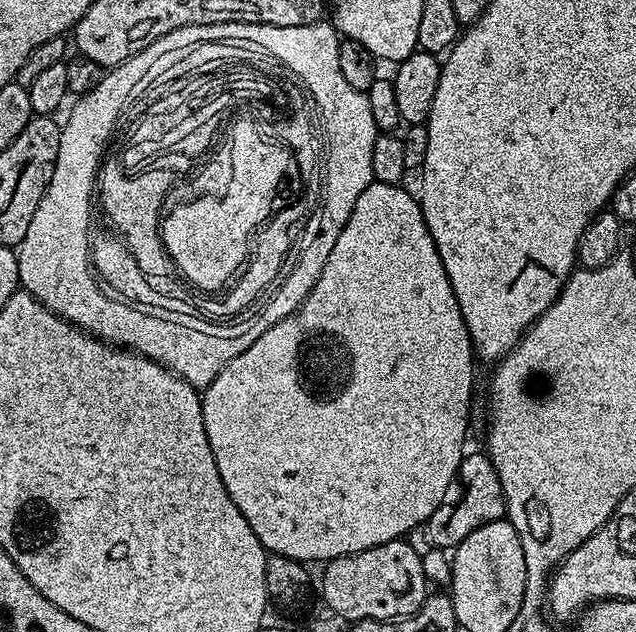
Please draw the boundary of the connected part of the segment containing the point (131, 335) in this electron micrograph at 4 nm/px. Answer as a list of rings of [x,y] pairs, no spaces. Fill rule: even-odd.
[[[330,22],[300,26],[197,24],[177,28],[172,30],[172,34],[164,34],[164,38],[144,46],[144,50],[132,54],[132,58],[109,69],[91,92],[81,93],[75,99],[78,101],[74,105],[73,103],[69,105],[70,113],[67,114],[66,120],[61,121],[60,154],[56,154],[56,166],[52,170],[52,178],[44,190],[44,198],[40,198],[40,206],[36,206],[36,214],[32,214],[32,222],[28,226],[30,233],[16,248],[20,278],[24,282],[25,291],[31,292],[48,311],[55,312],[61,320],[75,324],[83,332],[119,348],[139,352],[140,355],[175,372],[193,388],[206,389],[216,378],[216,374],[220,374],[220,370],[224,370],[224,366],[228,366],[228,362],[232,362],[236,354],[248,350],[248,346],[252,346],[252,342],[256,342],[256,338],[264,334],[268,326],[272,326],[277,320],[288,318],[291,312],[298,311],[299,306],[312,290],[312,286],[316,286],[320,278],[320,270],[324,270],[324,262],[328,262],[328,253],[332,251],[332,246],[336,246],[336,238],[340,238],[340,230],[344,230],[344,222],[348,222],[352,209],[356,207],[356,198],[364,194],[367,186],[375,183],[372,174],[372,146],[380,133],[376,122],[372,122],[372,109],[368,106],[365,92],[352,90],[352,86],[348,86],[348,82],[344,79],[344,74],[340,74],[339,39],[338,29]],[[205,48],[241,50],[248,56],[259,56],[263,50],[268,50],[271,61],[270,88],[266,88],[266,96],[283,94],[302,96],[302,144],[298,144],[298,100],[295,98],[294,108],[290,108],[290,120],[286,120],[286,124],[294,124],[294,128],[286,128],[286,132],[274,132],[274,140],[270,140],[270,160],[254,160],[258,168],[266,168],[266,172],[254,172],[254,184],[266,184],[266,188],[254,188],[254,192],[274,192],[274,196],[278,196],[274,204],[282,204],[282,212],[270,212],[270,208],[262,208],[262,204],[254,204],[254,200],[262,200],[262,196],[186,196],[186,200],[182,200],[182,204],[174,208],[174,216],[166,220],[166,232],[158,232],[158,220],[162,220],[162,212],[170,212],[166,204],[158,204],[158,192],[162,192],[162,200],[170,200],[166,192],[186,192],[186,168],[190,168],[190,156],[162,156],[162,152],[158,152],[158,156],[146,156],[146,164],[150,164],[150,160],[170,160],[170,164],[154,164],[154,168],[166,168],[166,176],[162,176],[162,188],[158,188],[154,180],[134,180],[134,176],[126,176],[126,168],[122,168],[122,172],[114,172],[114,168],[118,168],[118,160],[114,160],[114,156],[102,156],[102,140],[114,140],[114,136],[122,136],[122,132],[118,132],[118,128],[122,128],[118,120],[122,120],[126,112],[118,112],[118,108],[130,108],[130,104],[134,104],[134,96],[142,100],[142,88],[154,88],[154,96],[158,96],[158,92],[166,92],[169,84],[178,84],[180,76],[182,80],[193,80],[193,67],[186,66],[179,76],[174,67],[177,66],[178,59],[192,61],[192,64],[207,64],[207,57],[202,55]],[[278,144],[294,144],[294,148],[282,148],[282,152],[294,152],[294,156],[278,156]],[[274,164],[282,164],[286,172],[274,172]]]

